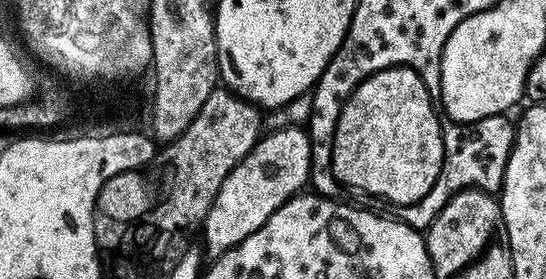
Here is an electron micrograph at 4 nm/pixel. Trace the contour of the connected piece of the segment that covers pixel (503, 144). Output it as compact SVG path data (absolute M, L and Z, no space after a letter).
M444 105L432 107L434 121L442 129L442 145L444 151L445 170L442 177L434 177L430 191L416 199L416 208L396 209L391 218L399 219L408 227L426 229L438 217L440 210L447 205L448 198L457 191L466 191L469 187L479 187L496 193L504 181L504 166L508 155L512 152L513 120L504 115L491 115L476 123L456 123L444 112Z

